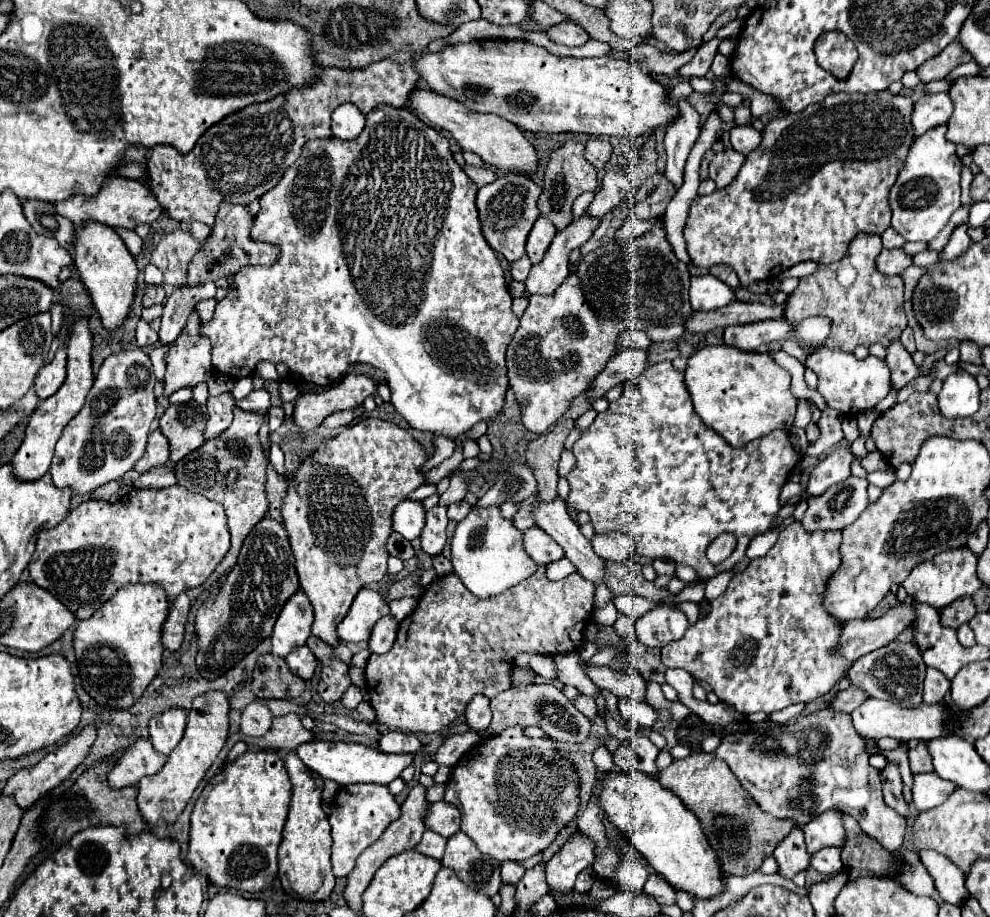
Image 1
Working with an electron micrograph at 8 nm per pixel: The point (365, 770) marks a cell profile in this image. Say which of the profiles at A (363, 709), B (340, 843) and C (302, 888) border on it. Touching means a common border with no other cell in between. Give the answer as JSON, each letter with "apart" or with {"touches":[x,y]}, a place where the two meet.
{"A":"apart","B":{"touches":[364,783]},"C":{"touches":[308,767]}}

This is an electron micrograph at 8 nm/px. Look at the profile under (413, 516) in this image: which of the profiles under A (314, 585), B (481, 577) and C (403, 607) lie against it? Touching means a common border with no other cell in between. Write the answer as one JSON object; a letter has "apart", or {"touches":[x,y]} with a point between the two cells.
{"A":{"touches":[392,513]},"B":"apart","C":"apart"}

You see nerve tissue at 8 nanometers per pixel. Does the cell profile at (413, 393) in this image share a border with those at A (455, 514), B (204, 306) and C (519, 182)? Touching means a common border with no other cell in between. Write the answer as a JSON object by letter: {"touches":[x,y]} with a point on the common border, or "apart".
{"A":"apart","B":{"touches":[212,314]},"C":{"touches":[480,224]}}

